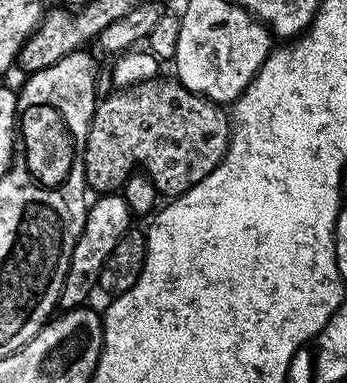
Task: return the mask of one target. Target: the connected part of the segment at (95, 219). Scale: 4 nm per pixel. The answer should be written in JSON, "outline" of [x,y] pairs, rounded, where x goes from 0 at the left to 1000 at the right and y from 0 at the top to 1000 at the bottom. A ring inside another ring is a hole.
{"outline":[[[288,507],[256,530],[248,580],[236,611],[225,611],[225,632],[213,632],[213,653],[202,663],[202,695],[190,705],[190,726],[179,736],[179,768],[173,770],[170,802],[236,804],[256,791],[254,783],[288,747],[294,715],[294,684],[317,674],[317,653],[329,653],[340,621],[363,611],[383,593],[386,556],[372,548],[346,507]]]}

